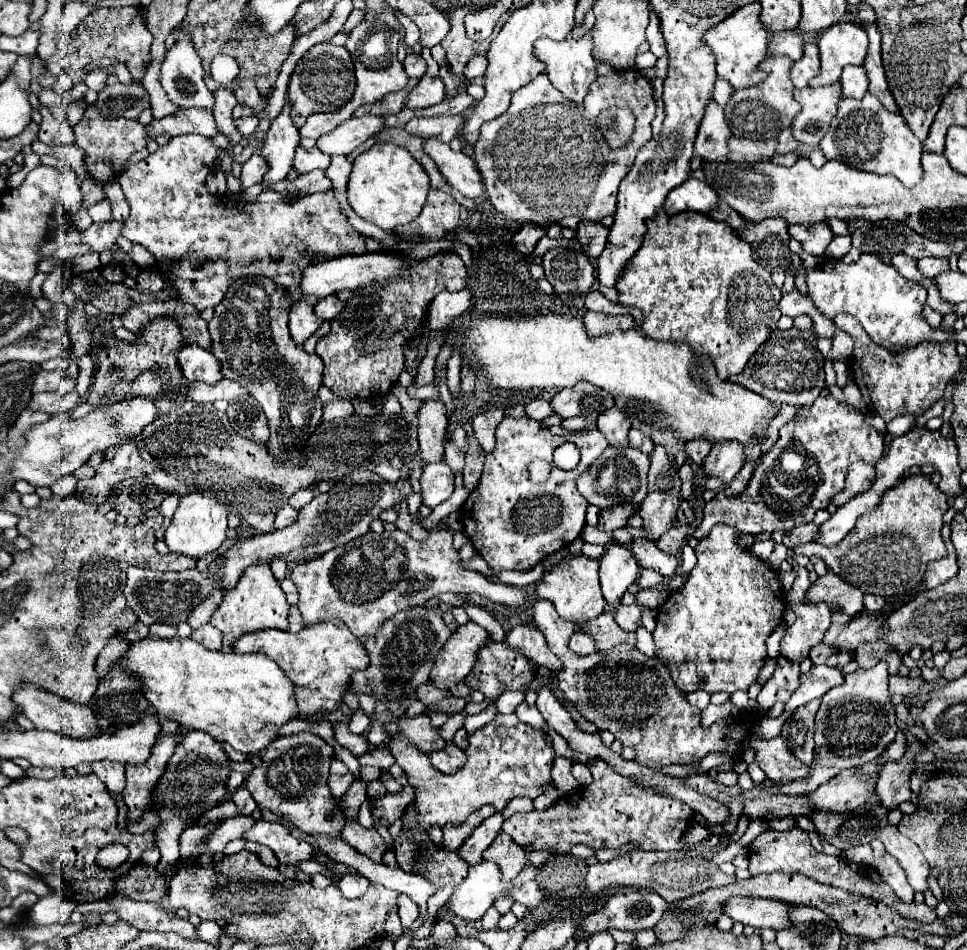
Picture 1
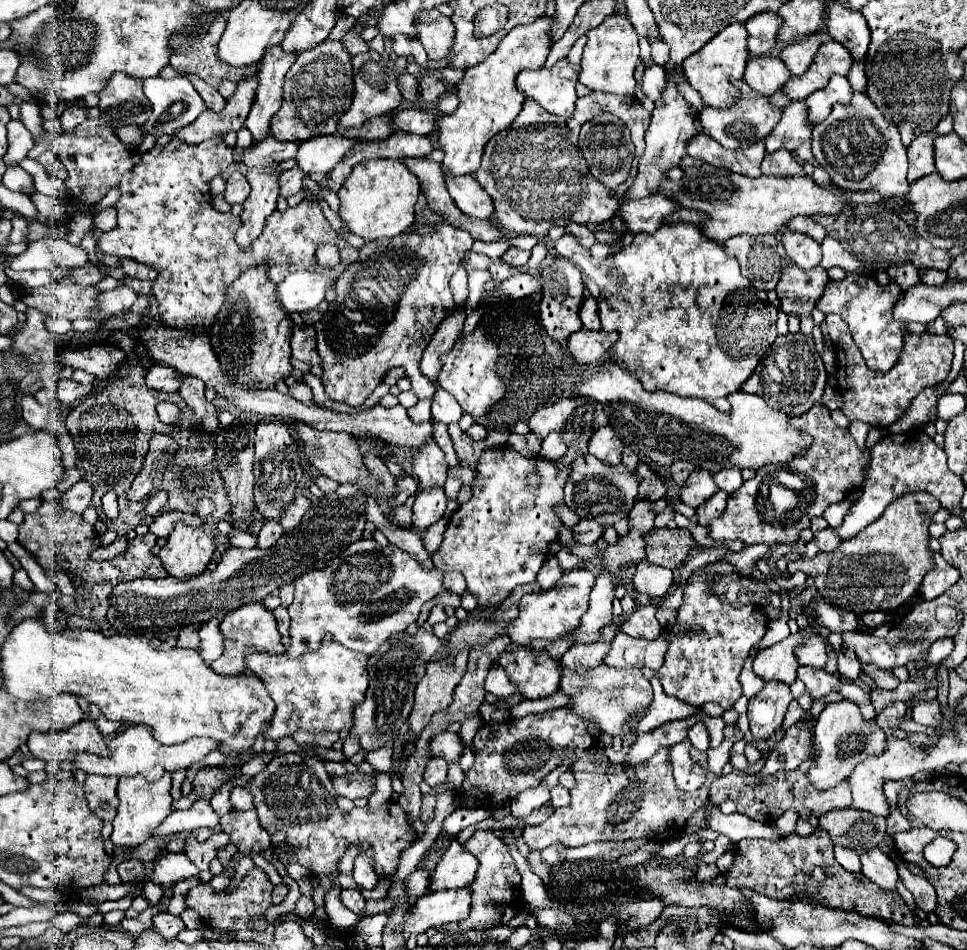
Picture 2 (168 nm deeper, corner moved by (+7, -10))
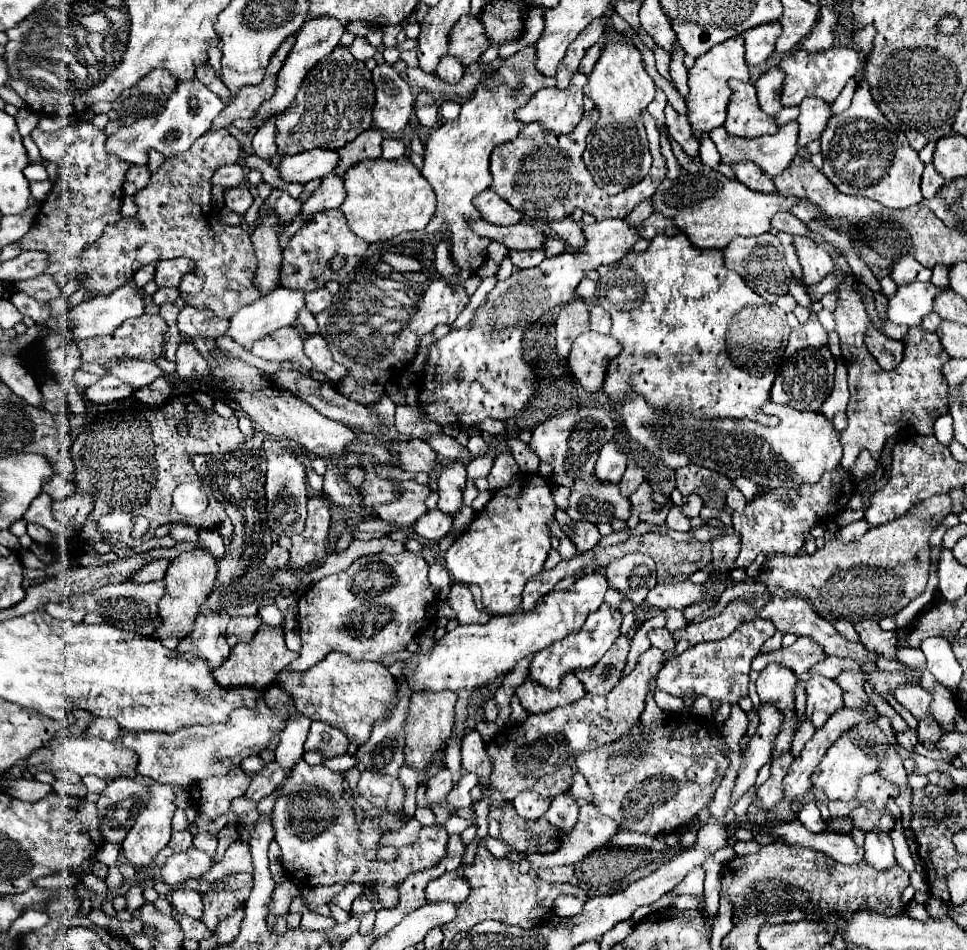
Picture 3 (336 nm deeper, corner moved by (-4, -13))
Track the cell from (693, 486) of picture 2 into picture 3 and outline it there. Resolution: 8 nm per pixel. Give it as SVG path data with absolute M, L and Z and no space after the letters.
M690 494L688 498L686 498L686 502L682 504L682 514L686 516L686 518L694 518L694 516L698 516L700 514L700 510L702 510L702 506L704 506L704 502L702 502L702 498L700 496L696 496L696 494Z

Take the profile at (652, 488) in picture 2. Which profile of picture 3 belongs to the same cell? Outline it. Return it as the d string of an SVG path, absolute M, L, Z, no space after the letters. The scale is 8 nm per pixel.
M644 482L632 496L630 496L630 518L626 520L626 526L632 530L632 528L636 528L636 524L640 522L640 514L644 514L644 512L650 512L650 510L654 510L654 508L660 508L660 504L656 504L656 502L652 502L652 498L650 498L650 486L648 486L648 482Z

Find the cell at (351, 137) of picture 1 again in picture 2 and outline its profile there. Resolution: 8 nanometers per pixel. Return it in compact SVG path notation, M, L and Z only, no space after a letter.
M321 135L307 139L299 147L295 159L305 173L329 173L355 145L355 141L357 139L347 139L343 135Z

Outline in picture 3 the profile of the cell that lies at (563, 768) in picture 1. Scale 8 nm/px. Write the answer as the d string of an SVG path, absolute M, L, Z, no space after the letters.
M578 800L580 816L576 826L566 836L566 842L554 854L530 854L528 860L532 868L554 868L564 864L576 864L586 854L596 848L608 846L612 838L620 832L618 824L612 818L606 818L594 810L594 806L586 800Z

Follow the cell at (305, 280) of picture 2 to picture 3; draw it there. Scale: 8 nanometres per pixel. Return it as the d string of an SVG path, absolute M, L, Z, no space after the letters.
M276 288L270 294L258 298L254 304L250 306L242 306L232 318L230 318L230 326L226 330L226 336L230 336L236 344L250 348L256 340L262 340L266 336L270 336L274 330L284 328L284 326L292 326L296 322L298 310L304 308L304 292L302 290L292 290L292 288Z

